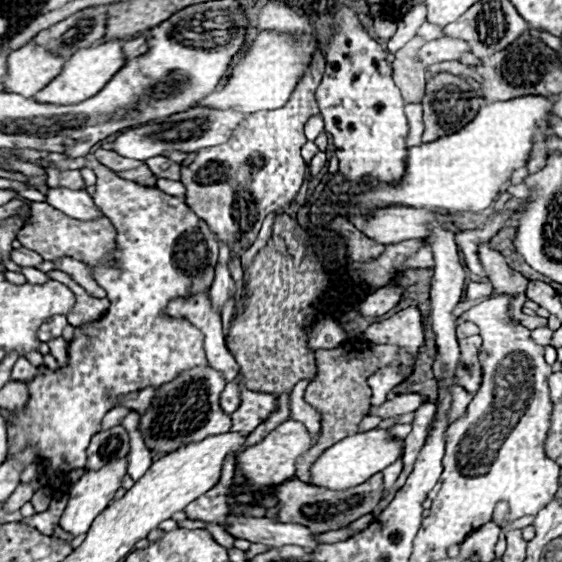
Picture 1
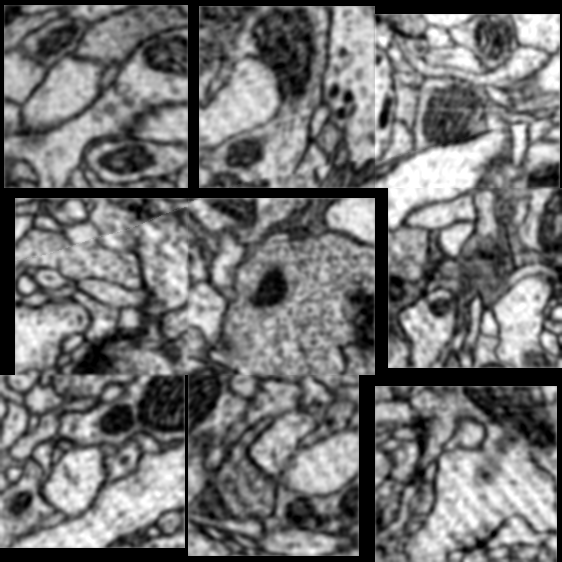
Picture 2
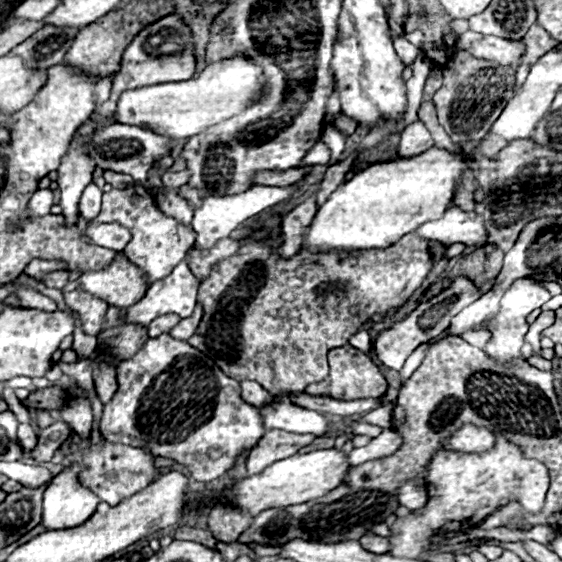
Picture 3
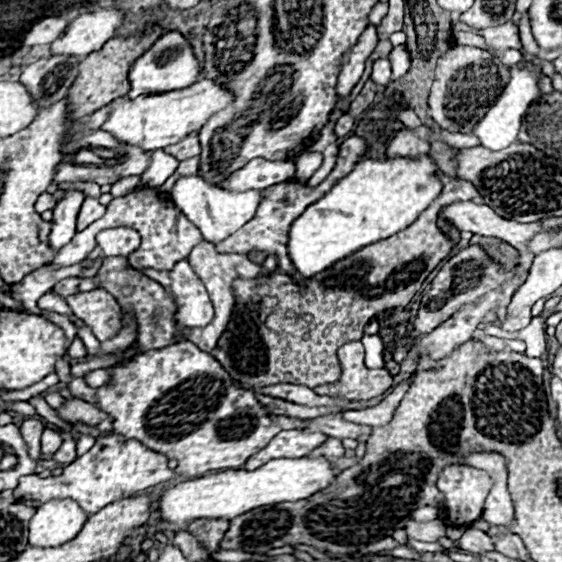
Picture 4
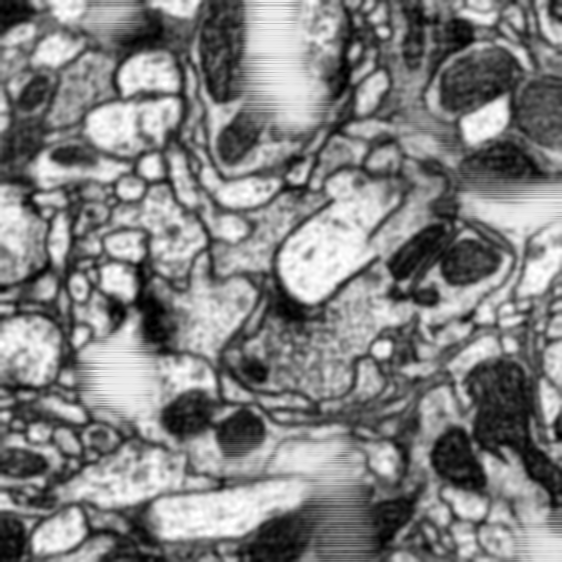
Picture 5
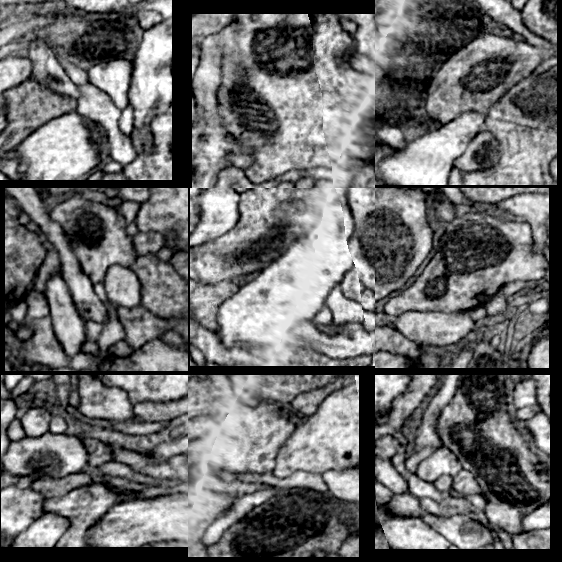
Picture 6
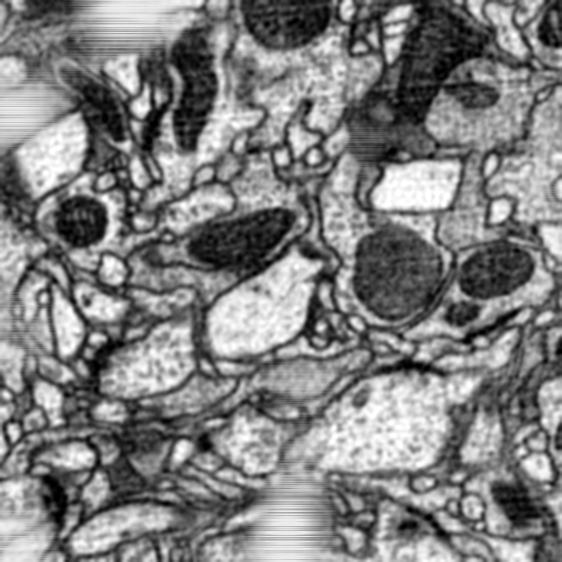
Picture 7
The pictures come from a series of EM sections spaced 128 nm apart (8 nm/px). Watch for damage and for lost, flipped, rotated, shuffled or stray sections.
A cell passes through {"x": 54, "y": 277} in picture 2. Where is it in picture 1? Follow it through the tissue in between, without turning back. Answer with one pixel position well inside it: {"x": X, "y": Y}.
{"x": 24, "y": 258}

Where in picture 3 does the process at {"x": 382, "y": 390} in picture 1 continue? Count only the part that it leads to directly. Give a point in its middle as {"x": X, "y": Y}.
{"x": 433, "y": 317}

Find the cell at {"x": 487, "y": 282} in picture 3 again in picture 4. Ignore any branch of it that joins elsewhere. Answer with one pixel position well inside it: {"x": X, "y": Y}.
{"x": 506, "y": 256}

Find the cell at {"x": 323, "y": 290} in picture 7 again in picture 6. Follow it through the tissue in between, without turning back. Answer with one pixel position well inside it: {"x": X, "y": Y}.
{"x": 343, "y": 311}

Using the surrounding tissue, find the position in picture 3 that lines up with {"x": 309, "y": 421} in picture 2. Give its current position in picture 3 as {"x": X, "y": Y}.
{"x": 301, "y": 433}

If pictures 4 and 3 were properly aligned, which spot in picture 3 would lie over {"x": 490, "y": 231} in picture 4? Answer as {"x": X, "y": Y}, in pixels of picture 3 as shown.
{"x": 485, "y": 239}

